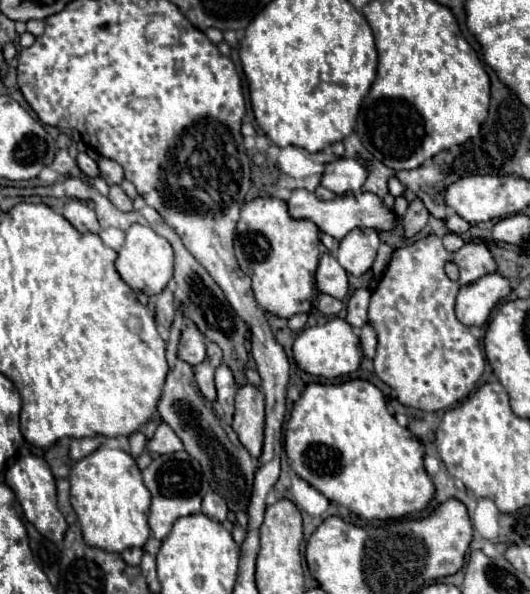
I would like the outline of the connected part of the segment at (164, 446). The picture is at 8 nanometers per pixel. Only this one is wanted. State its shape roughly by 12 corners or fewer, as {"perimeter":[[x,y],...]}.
{"perimeter":[[159,423],[147,451],[175,453],[183,449],[169,425]]}

